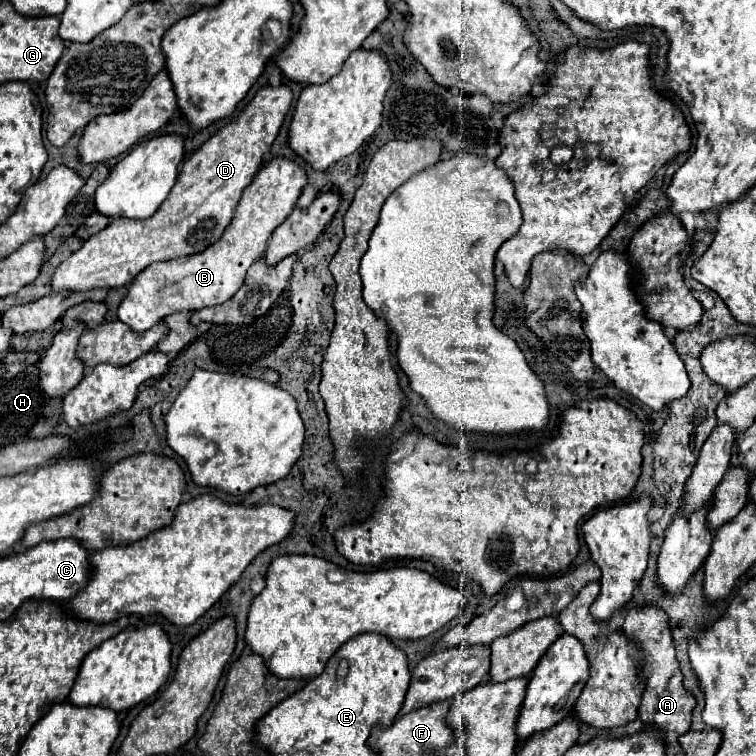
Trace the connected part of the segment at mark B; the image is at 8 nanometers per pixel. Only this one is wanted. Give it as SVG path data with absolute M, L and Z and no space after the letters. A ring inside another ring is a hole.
M276 156L266 162L254 176L252 184L244 190L228 230L218 242L204 252L182 256L166 262L154 262L132 282L126 298L118 306L118 318L132 330L144 332L172 312L200 310L230 300L232 294L244 284L248 268L266 252L268 238L276 226L296 208L296 200L306 186L306 170L286 156Z

